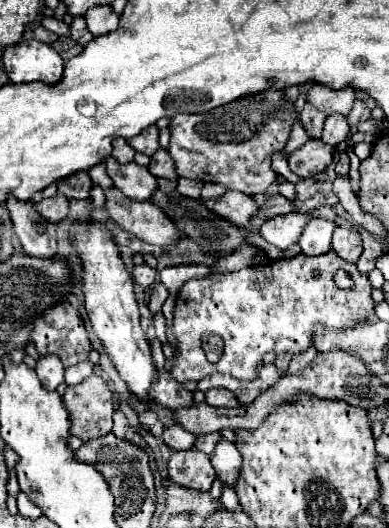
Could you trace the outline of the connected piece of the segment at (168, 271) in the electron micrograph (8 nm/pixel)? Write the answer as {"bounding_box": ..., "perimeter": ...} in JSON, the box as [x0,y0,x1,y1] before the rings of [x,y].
{"bounding_box":[159,264,211,294],"perimeter":[[[183,264],[183,266],[169,266],[159,272],[159,280],[171,294],[177,294],[181,286],[191,278],[205,278],[211,274],[211,268],[205,264]]]}

